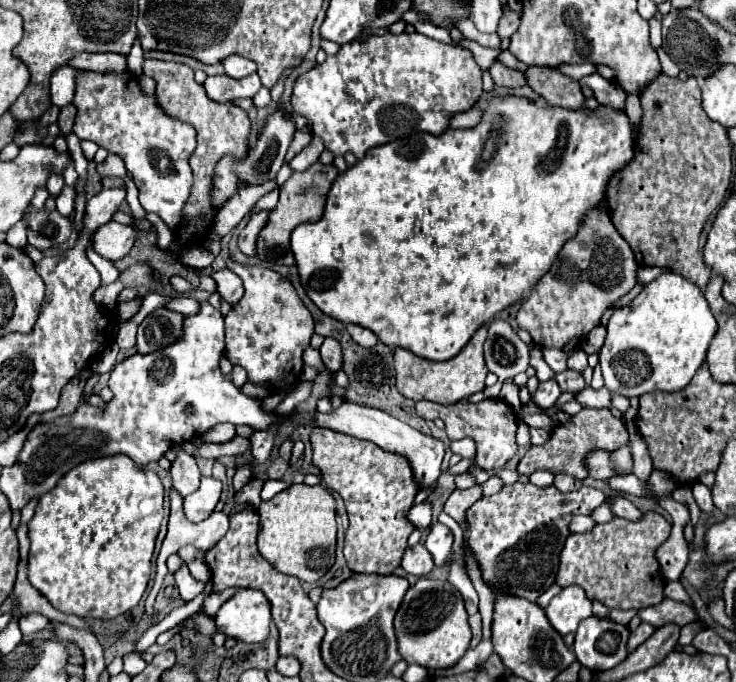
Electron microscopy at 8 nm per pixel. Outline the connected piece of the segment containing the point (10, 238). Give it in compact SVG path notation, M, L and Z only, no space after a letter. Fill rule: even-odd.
M18 221L8 233L6 233L6 241L14 247L24 247L26 245L26 221Z

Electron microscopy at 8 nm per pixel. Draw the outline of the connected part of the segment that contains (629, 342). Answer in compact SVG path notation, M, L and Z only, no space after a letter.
M664 273L656 281L644 285L642 293L630 305L616 309L606 329L608 329L608 335L598 353L602 375L604 375L604 385L612 393L618 393L630 399L630 397L640 397L650 391L674 393L686 387L690 379L694 377L694 373L704 363L706 351L718 327L702 291L694 283L690 283L688 279L682 279L676 273Z

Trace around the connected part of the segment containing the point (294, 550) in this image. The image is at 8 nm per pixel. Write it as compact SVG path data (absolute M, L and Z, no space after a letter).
M290 485L288 489L274 495L270 501L264 501L258 507L260 515L260 533L258 533L258 549L266 561L270 561L280 573L294 575L300 581L314 583L318 581L332 565L336 551L336 499L322 485Z

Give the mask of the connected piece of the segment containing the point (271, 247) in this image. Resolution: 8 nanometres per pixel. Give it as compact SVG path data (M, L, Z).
M316 161L312 167L308 167L306 171L294 173L282 187L280 187L280 201L276 205L276 209L270 213L270 219L266 223L266 227L260 231L258 235L258 243L256 243L256 253L272 263L278 265L296 265L294 261L294 253L290 249L290 235L292 231L302 225L302 223L310 223L310 221L318 221L324 213L324 205L326 205L326 195L334 183L334 179L338 177L336 167L334 165L322 165L320 161Z

